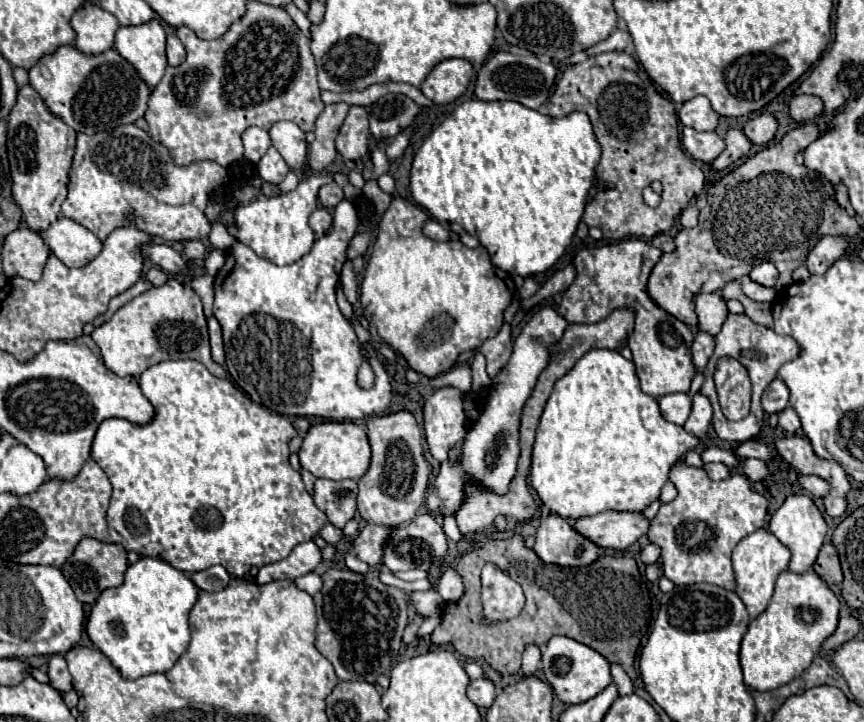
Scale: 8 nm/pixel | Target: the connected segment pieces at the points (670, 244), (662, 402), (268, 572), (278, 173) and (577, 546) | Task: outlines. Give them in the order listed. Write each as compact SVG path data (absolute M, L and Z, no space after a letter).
M660 233L660 235L656 235L656 237L652 239L652 245L658 247L658 249L662 249L664 253L674 251L674 239L672 239L668 233Z
M668 393L658 399L658 405L666 421L682 425L690 415L692 397L688 393Z
M306 541L306 543L296 545L286 559L260 567L256 581L270 583L274 579L296 579L300 575L314 571L320 561L322 561L322 555L320 555L320 549L316 547L316 543Z
M270 147L270 149L266 151L266 155L264 155L264 157L258 161L258 165L256 165L256 173L258 173L262 179L270 181L270 183L280 183L280 181L284 181L284 177L286 177L288 171L290 171L288 165L284 163L282 155L280 155L274 147Z
M554 513L540 523L536 531L534 553L544 563L556 563L564 567L588 565L600 557L600 549L592 541L578 535L566 519Z

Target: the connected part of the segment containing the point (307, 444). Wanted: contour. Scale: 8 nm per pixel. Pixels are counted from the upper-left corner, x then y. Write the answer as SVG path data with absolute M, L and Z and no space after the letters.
M326 421L326 423L312 425L302 441L298 457L302 469L310 471L316 477L332 479L332 481L344 481L344 479L358 481L370 463L366 425L354 421Z

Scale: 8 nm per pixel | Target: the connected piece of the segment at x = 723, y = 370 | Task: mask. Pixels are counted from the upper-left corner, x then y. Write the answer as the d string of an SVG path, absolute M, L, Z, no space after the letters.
M718 359L714 385L722 413L729 421L738 421L750 413L752 385L746 369L736 359Z

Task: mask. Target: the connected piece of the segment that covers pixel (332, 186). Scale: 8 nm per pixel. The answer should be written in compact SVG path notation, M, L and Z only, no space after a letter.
M332 181L332 183L324 185L324 187L320 187L318 199L320 199L320 205L322 205L322 207L328 207L328 209L332 211L332 209L344 199L344 193L342 193L342 189Z

